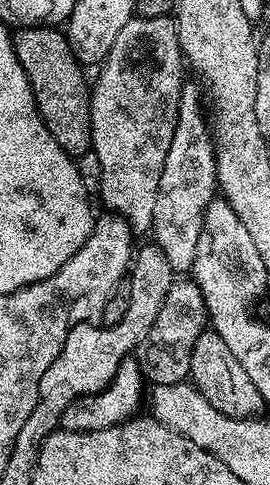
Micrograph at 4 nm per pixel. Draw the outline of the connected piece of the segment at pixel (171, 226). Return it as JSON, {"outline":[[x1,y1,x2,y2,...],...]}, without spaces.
{"outline":[[186,82,181,88,179,113,175,116,175,137,171,137,171,149,167,149,167,161,159,177,159,193,155,197,155,217,151,228,152,242,163,251,177,273,185,273,192,268,205,210,219,191,217,149,211,123,206,112,205,115,201,112,202,88,193,83]]}

